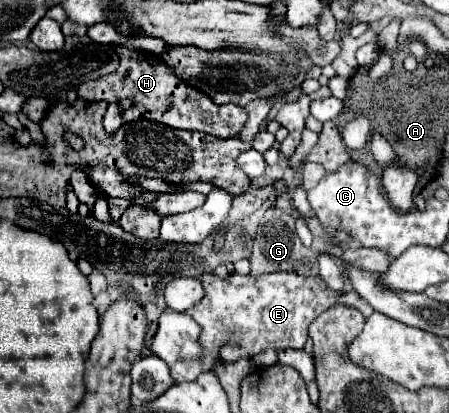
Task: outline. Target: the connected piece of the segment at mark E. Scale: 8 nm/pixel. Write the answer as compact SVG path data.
M294 272L262 276L230 274L228 278L202 274L200 282L206 290L206 296L190 310L190 316L202 324L200 342L204 346L204 356L196 362L172 364L170 372L176 382L192 382L198 378L198 374L212 370L216 362L252 358L268 348L304 348L312 320L326 312L340 296L338 292L330 290L320 276L300 276Z

